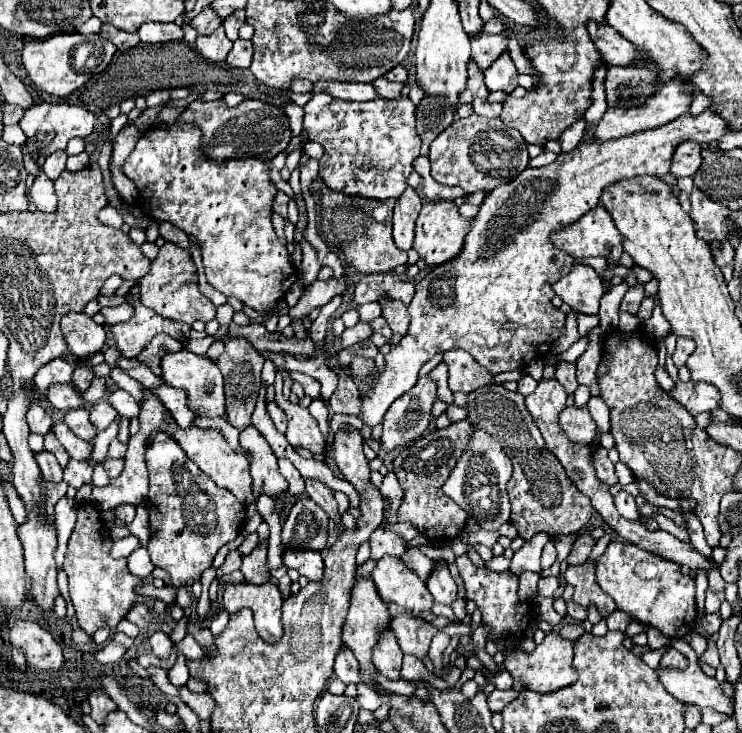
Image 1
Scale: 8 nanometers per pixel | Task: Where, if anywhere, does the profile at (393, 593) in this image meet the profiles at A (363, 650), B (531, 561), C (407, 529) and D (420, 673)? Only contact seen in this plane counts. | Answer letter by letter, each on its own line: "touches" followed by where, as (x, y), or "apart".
A: touches (377, 591)
B: apart
C: apart
D: apart

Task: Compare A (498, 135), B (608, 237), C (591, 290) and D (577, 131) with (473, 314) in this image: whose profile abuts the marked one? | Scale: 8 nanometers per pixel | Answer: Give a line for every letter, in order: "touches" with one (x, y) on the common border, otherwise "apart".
A: touches (510, 180)
B: touches (565, 225)
C: touches (561, 278)
D: touches (571, 147)

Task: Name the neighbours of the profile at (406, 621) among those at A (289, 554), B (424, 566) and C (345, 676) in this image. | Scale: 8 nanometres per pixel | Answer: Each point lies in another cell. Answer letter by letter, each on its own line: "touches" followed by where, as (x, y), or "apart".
A: apart
B: apart
C: apart

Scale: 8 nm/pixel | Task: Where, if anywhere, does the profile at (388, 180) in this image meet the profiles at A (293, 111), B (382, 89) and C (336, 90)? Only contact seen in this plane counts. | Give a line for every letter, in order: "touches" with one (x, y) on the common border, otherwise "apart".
A: touches (303, 118)
B: touches (389, 97)
C: touches (342, 98)

